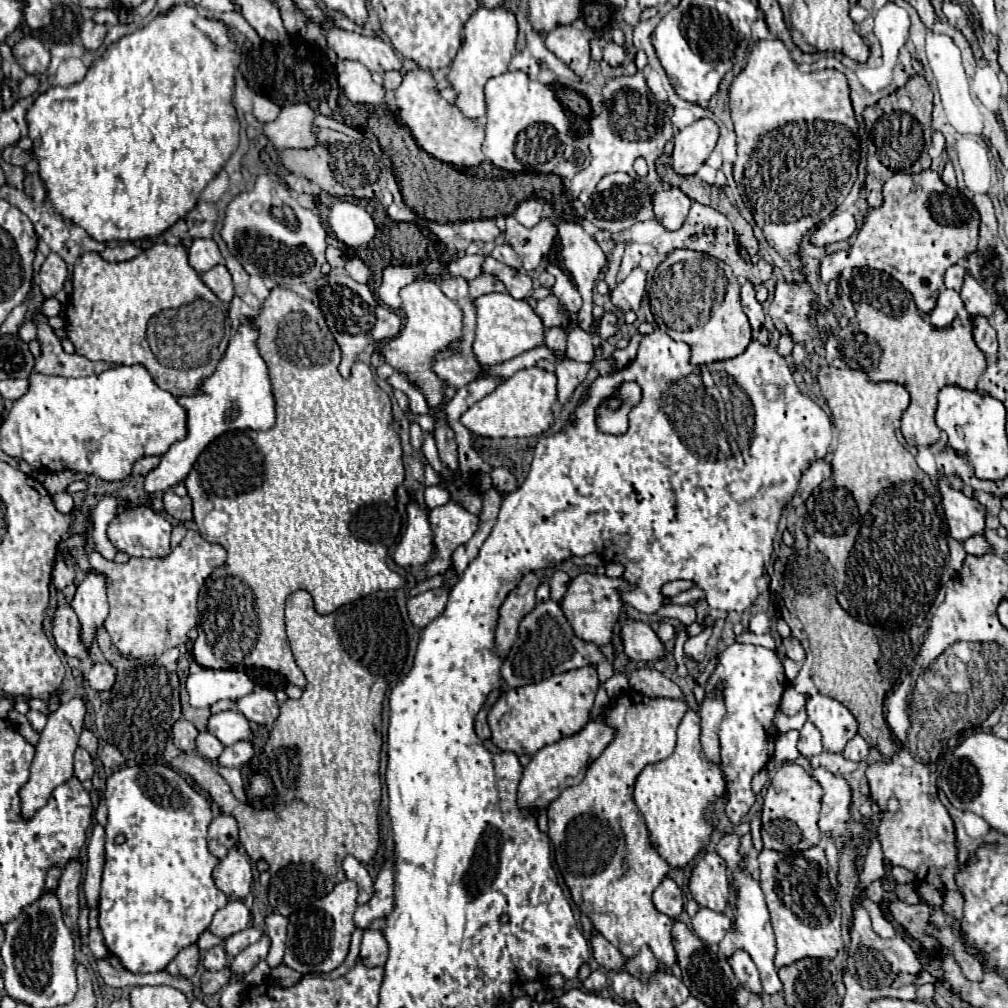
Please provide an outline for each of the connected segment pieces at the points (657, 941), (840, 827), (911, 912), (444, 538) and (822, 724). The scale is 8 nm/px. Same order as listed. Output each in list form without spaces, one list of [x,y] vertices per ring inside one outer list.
[[[627,690],[615,698],[613,706],[603,714],[603,722],[615,730],[613,740],[601,756],[591,762],[583,782],[565,788],[547,808],[555,862],[577,908],[589,916],[595,930],[625,958],[631,958],[647,944],[655,958],[667,968],[677,960],[671,938],[673,920],[655,910],[651,896],[671,866],[649,842],[645,818],[633,800],[633,784],[647,764],[673,754],[675,732],[687,710],[685,700],[649,698],[635,690]]]
[[[815,768],[813,778],[823,788],[823,800],[821,800],[821,816],[819,816],[819,828],[823,834],[829,836],[861,836],[863,828],[861,824],[849,822],[849,786],[845,778],[831,774],[825,768]]]
[[[891,900],[885,904],[885,914],[889,914],[899,926],[903,926],[909,934],[913,934],[915,940],[921,942],[921,946],[927,952],[933,952],[940,947],[935,938],[925,934],[925,926],[928,924],[929,914],[931,914],[931,906],[927,902],[909,906],[901,900]]]
[[[451,500],[445,506],[429,510],[429,522],[435,534],[433,558],[421,566],[407,568],[415,582],[423,582],[437,574],[445,574],[451,568],[451,554],[457,546],[467,542],[479,528],[479,518],[459,502]]]
[[[819,692],[809,694],[807,716],[819,728],[823,746],[829,752],[843,752],[845,744],[857,734],[857,720],[853,714],[841,702]]]

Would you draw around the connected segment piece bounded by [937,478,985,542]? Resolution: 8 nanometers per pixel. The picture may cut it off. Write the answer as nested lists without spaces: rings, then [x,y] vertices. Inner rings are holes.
[[[943,478],[937,480],[937,490],[941,494],[949,532],[955,540],[963,542],[973,534],[983,534],[985,508],[975,498],[967,498],[961,490],[951,488],[949,482]]]

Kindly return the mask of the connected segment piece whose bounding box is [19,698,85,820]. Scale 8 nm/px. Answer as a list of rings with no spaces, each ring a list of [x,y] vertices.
[[[73,698],[69,702],[63,702],[53,714],[47,718],[47,726],[41,732],[39,744],[35,748],[35,758],[31,764],[31,774],[25,786],[19,790],[21,798],[21,818],[29,820],[45,802],[49,800],[49,794],[63,782],[67,782],[73,776],[73,754],[77,750],[77,740],[83,730],[83,718],[85,718],[85,704],[81,698]]]

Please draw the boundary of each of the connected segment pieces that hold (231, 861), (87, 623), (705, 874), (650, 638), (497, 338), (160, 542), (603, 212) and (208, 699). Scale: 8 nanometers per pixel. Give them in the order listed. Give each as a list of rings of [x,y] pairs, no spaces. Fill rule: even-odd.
[[[239,848],[229,850],[225,858],[219,860],[219,864],[213,870],[215,886],[225,892],[229,898],[245,898],[251,890],[253,872],[249,864],[249,856],[243,854]]]
[[[87,574],[83,582],[77,586],[77,594],[71,602],[71,608],[75,610],[81,624],[81,642],[85,642],[85,646],[91,648],[97,640],[97,630],[109,616],[105,576]]]
[[[717,852],[703,854],[691,870],[689,890],[699,906],[723,912],[729,902],[729,876],[725,862]]]
[[[625,618],[621,624],[621,642],[623,652],[635,662],[649,662],[663,658],[665,646],[659,642],[657,634],[651,630],[649,624],[641,620]]]
[[[507,292],[485,294],[475,300],[475,310],[477,310],[477,330],[475,330],[473,352],[481,364],[493,366],[511,360],[545,342],[543,320],[525,300],[515,300]]]
[[[133,508],[107,526],[111,544],[131,558],[165,558],[173,526],[149,508]]]
[[[609,174],[597,182],[595,192],[591,196],[589,220],[607,232],[621,232],[631,228],[635,222],[653,220],[653,196],[655,192],[649,186],[643,186],[637,178],[629,178],[629,174]]]
[[[201,668],[187,678],[189,702],[195,708],[207,708],[217,700],[237,700],[253,690],[253,682],[245,672]]]

